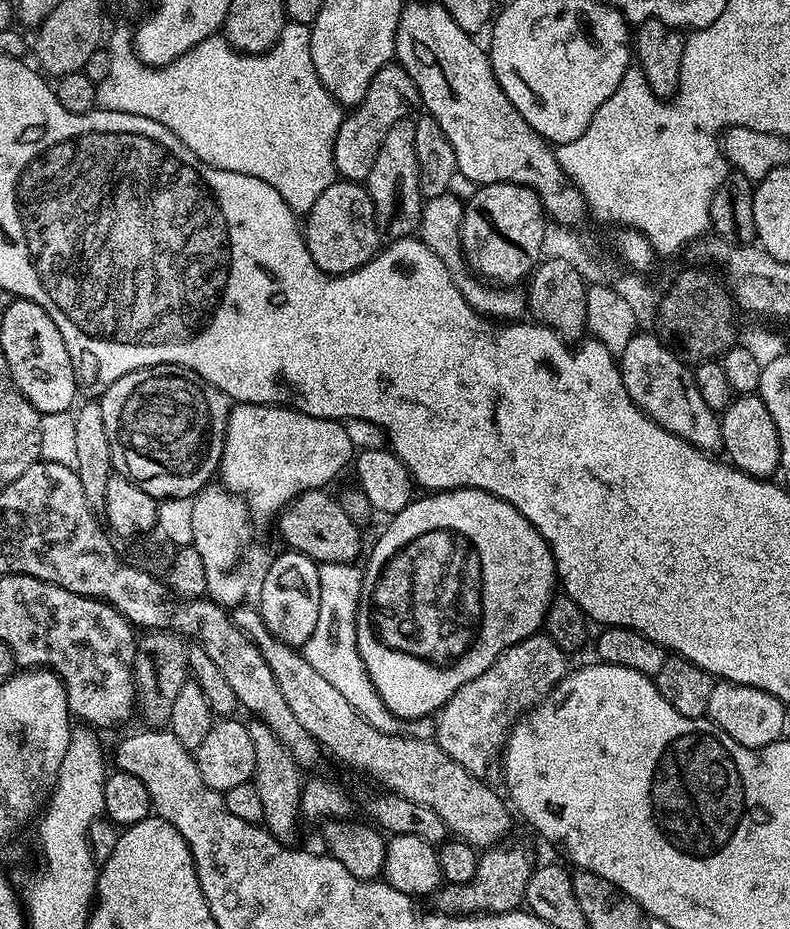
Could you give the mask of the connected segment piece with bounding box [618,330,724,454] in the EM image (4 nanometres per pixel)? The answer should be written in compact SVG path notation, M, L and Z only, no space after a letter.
M644 330L637 331L636 336L627 343L625 352L618 356L618 363L622 382L626 386L626 394L630 394L636 407L641 408L651 420L656 422L660 430L668 430L670 434L690 442L690 446L709 454L719 453L723 449L720 416L714 410L710 410L710 406L706 406L702 394L698 394L698 386L692 377L693 369L681 360L679 355L659 335L651 336Z

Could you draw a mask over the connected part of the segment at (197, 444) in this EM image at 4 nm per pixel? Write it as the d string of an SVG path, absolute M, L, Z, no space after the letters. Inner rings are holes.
M159 364L134 370L99 397L110 438L112 467L158 502L195 497L217 475L230 401L188 368Z

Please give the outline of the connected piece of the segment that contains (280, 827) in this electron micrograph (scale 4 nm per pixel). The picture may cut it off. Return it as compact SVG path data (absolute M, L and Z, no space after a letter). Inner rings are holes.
M259 718L247 721L250 738L254 742L254 774L251 784L258 790L262 801L263 827L281 844L291 845L296 836L296 823L302 820L300 810L300 789L302 787L302 769L294 762L290 750Z

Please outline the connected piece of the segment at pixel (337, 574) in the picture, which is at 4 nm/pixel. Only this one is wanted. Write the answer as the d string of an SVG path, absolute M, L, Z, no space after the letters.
M355 563L350 564L321 564L320 565L320 605L318 606L318 626L314 626L314 634L310 634L310 642L303 646L303 653L330 682L330 686L336 687L342 698L350 702L352 709L370 726L374 726L380 732L389 732L392 736L398 736L403 733L405 736L414 736L424 738L429 735L430 728L427 723L414 720L399 720L382 702L382 698L374 690L370 682L370 674L366 674L366 666L358 654L356 645L356 604L360 600L360 591L362 590L362 581L364 573Z

